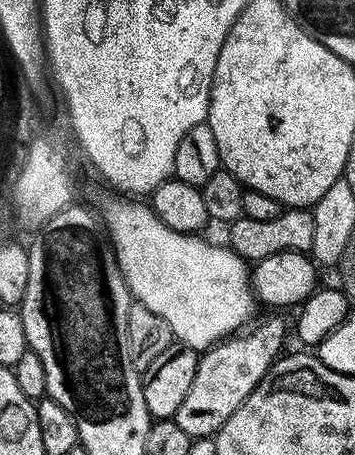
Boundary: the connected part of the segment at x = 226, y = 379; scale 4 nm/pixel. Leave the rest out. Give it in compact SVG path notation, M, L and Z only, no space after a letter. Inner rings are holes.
M273 315L262 325L254 324L236 335L230 335L223 341L218 341L209 349L204 350L197 358L197 370L195 380L191 382L191 388L187 390L187 396L183 404L179 406L176 421L187 435L193 438L213 437L231 415L255 391L255 387L267 375L274 361L282 356L281 344L285 341L284 316ZM254 328L254 329L253 329Z

